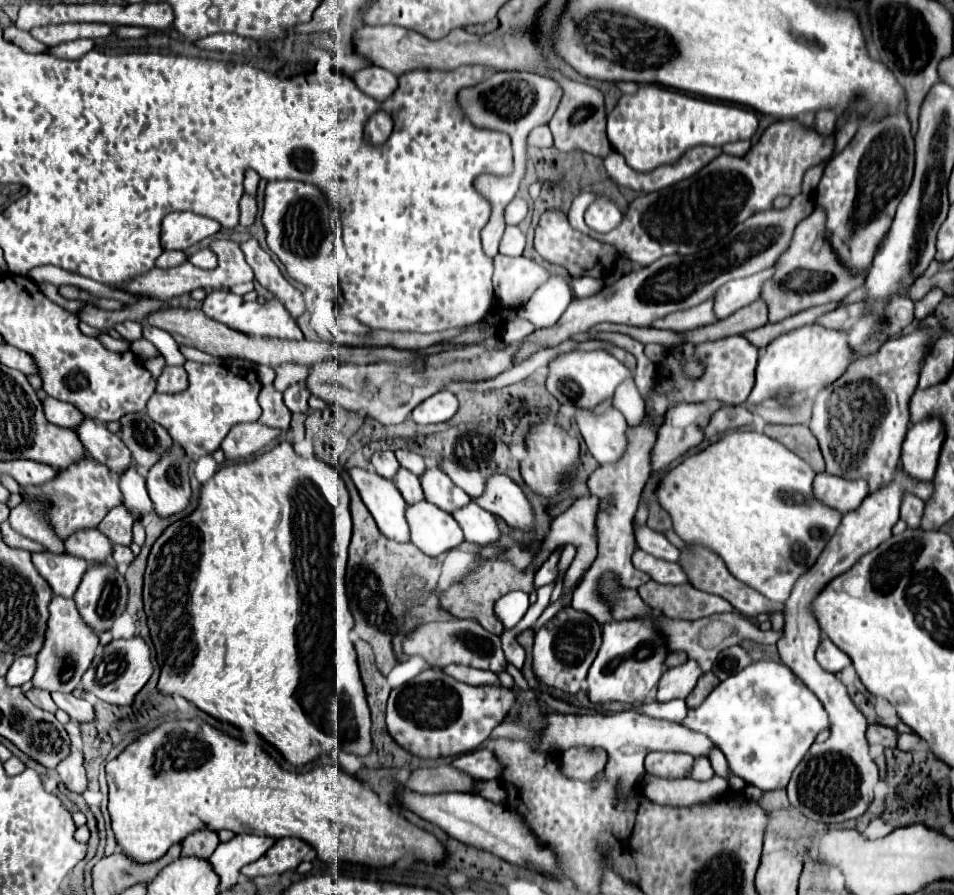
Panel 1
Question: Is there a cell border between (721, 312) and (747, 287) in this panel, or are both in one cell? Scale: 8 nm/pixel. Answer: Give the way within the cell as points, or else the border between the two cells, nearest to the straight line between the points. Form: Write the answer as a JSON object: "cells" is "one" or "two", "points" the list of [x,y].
{"cells":"one","points":[[730,298]]}

